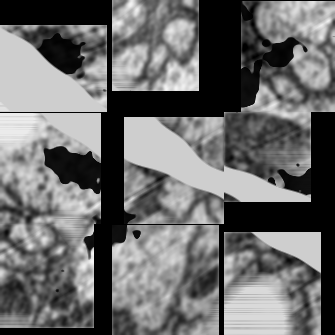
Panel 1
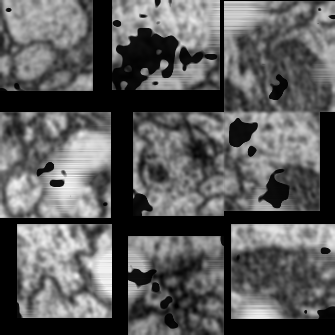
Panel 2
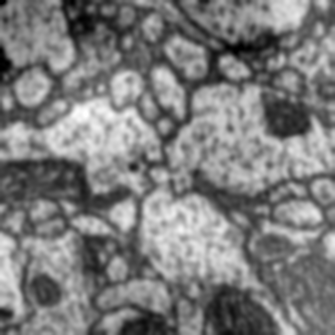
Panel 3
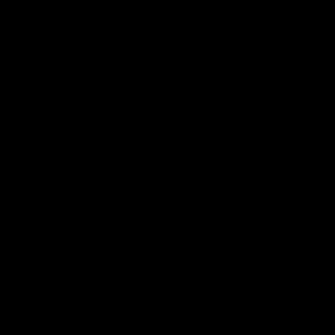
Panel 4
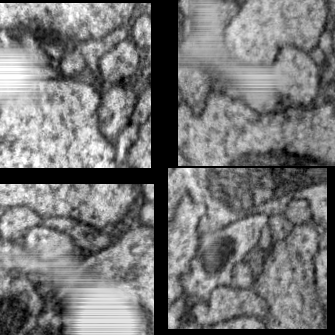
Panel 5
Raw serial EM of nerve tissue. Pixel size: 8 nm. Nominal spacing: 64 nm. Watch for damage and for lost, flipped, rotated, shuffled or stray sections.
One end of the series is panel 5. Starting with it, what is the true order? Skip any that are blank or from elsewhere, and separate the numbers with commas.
5, 1, 2, 3

